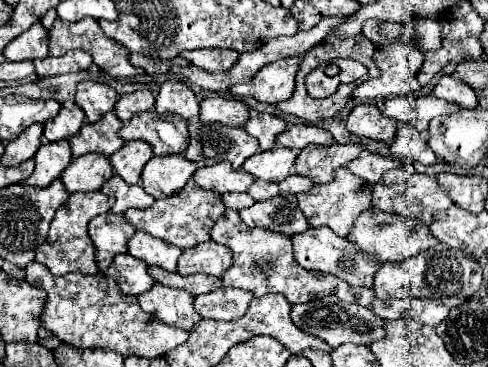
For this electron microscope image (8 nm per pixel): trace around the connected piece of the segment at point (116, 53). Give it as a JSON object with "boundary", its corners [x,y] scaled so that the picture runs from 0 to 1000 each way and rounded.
{"boundary":[[[172,46],[168,57],[156,57],[156,63],[139,63],[139,57],[119,52],[107,68],[107,79],[102,79],[102,150],[131,150],[148,134],[168,134],[168,139],[189,144],[193,172],[230,210],[270,210],[270,204],[295,199],[291,183],[270,183],[266,177],[266,166],[262,166],[266,139],[254,123],[246,123],[246,117],[230,112],[225,101],[217,101],[213,84],[205,79],[201,57],[189,52],[189,46]]]}

